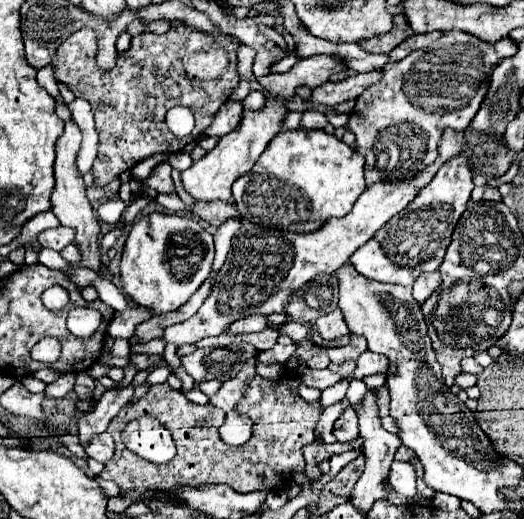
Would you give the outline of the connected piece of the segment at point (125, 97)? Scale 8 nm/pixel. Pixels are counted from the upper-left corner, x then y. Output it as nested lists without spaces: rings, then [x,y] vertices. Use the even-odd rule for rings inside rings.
[[[180,24],[172,26],[162,36],[142,34],[138,44],[132,40],[130,50],[118,56],[116,68],[112,72],[102,72],[96,64],[94,30],[82,28],[60,42],[52,54],[54,78],[66,84],[76,96],[90,102],[96,118],[100,144],[94,162],[94,184],[106,186],[140,160],[152,154],[178,152],[186,144],[198,140],[210,126],[212,116],[238,86],[238,48],[240,42],[232,36],[214,36]],[[174,106],[190,108],[196,118],[196,128],[184,138],[176,138],[164,122],[166,112]]]

